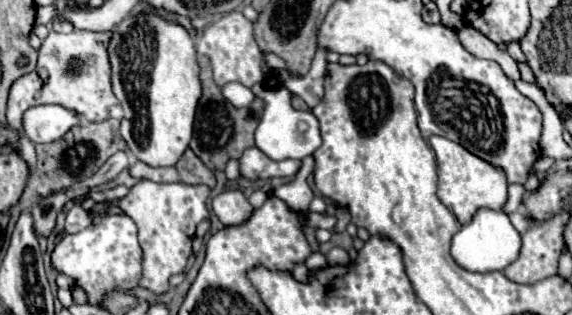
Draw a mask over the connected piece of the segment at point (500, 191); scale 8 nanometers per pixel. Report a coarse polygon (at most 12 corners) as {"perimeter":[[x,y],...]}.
{"perimeter":[[445,136],[437,154],[437,196],[461,224],[483,206],[503,208],[499,168]]}

